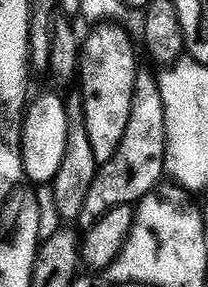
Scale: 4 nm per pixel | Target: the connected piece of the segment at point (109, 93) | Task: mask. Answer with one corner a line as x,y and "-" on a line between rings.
103,23
100,29
95,29
91,33
91,38
86,39
81,49
81,78
83,77
83,87
81,94
83,97
86,117
88,122
88,135
92,141
93,153
99,163
108,162
115,153
111,150
111,141
119,137
119,129
123,128
123,121
129,123
131,111
131,97
134,95
135,80
138,77
141,65
135,62
135,45
131,42
131,37
123,29
118,29
115,23

